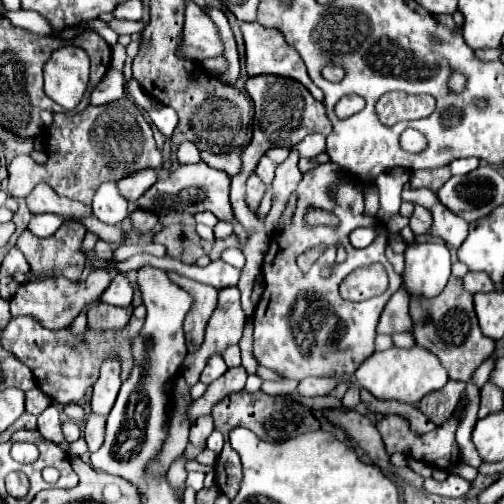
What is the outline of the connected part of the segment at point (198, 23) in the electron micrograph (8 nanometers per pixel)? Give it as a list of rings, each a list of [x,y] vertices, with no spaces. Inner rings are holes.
[[[195,1],[187,3],[185,9],[185,25],[183,25],[183,49],[179,51],[195,61],[203,61],[207,57],[223,55],[223,41],[215,23],[195,5]]]

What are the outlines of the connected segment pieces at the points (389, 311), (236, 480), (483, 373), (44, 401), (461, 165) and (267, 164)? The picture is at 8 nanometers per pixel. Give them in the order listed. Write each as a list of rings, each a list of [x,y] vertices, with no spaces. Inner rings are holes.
[[[401,285],[397,293],[391,295],[387,301],[381,319],[377,323],[377,333],[401,333],[401,331],[411,331],[411,317],[409,317],[409,295],[407,289]]]
[[[225,443],[217,463],[215,463],[215,485],[223,495],[233,499],[241,485],[241,461],[239,455],[231,449],[229,443]]]
[[[491,355],[491,357],[475,371],[475,383],[483,385],[483,383],[489,379],[489,375],[491,375],[491,371],[493,371],[493,367],[495,367],[495,361],[497,361],[497,355]]]
[[[39,387],[29,389],[25,393],[25,411],[31,413],[31,415],[35,415],[35,417],[39,417],[49,405],[51,405],[51,399]]]
[[[469,157],[469,159],[457,159],[457,161],[453,161],[449,165],[449,169],[451,169],[451,175],[463,175],[463,173],[469,173],[471,169],[477,169],[477,165],[479,165],[479,159]]]
[[[263,155],[263,157],[261,157],[261,161],[257,163],[255,173],[263,179],[263,183],[265,183],[265,185],[271,185],[273,175],[275,175],[275,167],[277,167],[277,165],[275,165],[267,155]]]

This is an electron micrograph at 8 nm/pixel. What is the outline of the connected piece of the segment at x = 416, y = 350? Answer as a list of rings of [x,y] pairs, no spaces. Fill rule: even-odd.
[[[415,345],[411,349],[399,349],[391,347],[381,353],[373,353],[363,365],[355,371],[355,379],[363,389],[373,393],[377,399],[395,399],[401,403],[411,403],[417,405],[423,395],[441,389],[449,377],[445,367],[441,365],[439,357],[435,357],[431,351]]]

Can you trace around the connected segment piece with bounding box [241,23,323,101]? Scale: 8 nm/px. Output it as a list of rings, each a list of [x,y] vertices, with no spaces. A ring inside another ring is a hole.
[[[241,23],[241,33],[243,33],[243,39],[245,39],[247,73],[251,77],[255,77],[255,75],[283,75],[283,77],[289,77],[289,79],[295,79],[295,81],[303,83],[317,101],[323,101],[323,91],[309,79],[307,67],[305,67],[301,55],[285,41],[281,31],[267,29],[259,23]]]

